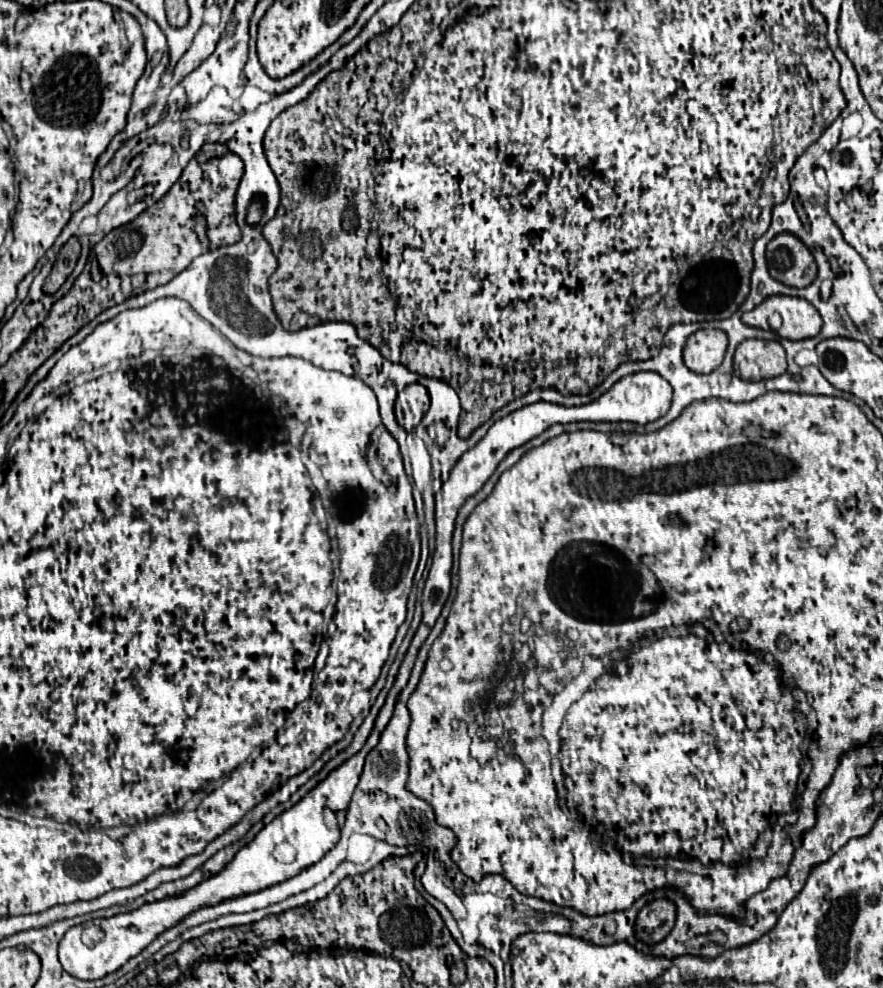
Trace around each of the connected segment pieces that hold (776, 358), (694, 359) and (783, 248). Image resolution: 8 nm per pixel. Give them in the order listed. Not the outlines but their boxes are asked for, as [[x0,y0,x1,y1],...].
[[734,338,786,380],[684,330,728,374],[766,232,816,288]]

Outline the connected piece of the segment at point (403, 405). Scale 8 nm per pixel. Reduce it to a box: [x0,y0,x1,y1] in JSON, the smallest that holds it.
[394,382,430,434]

